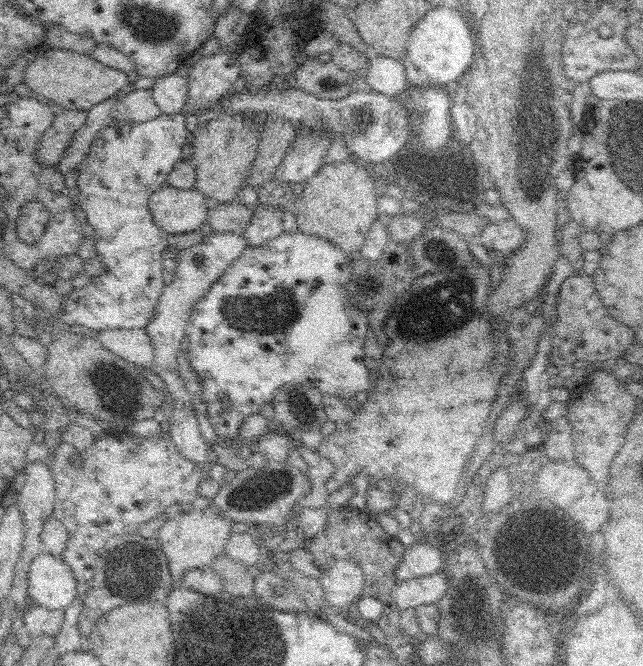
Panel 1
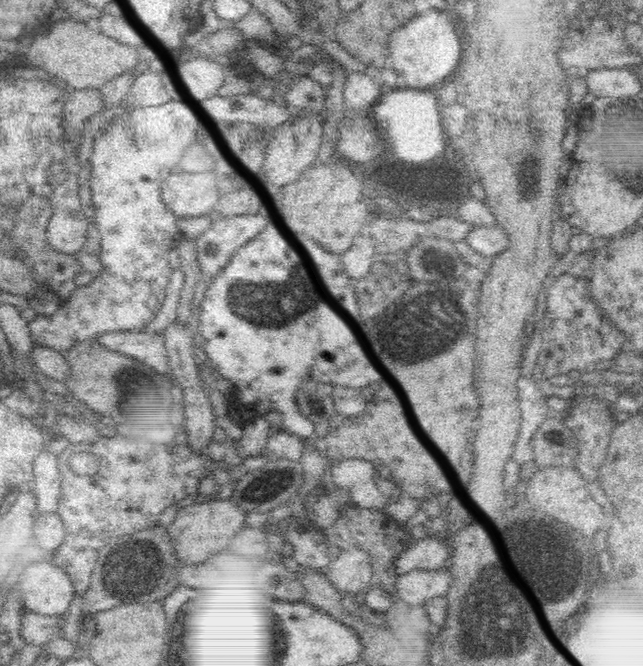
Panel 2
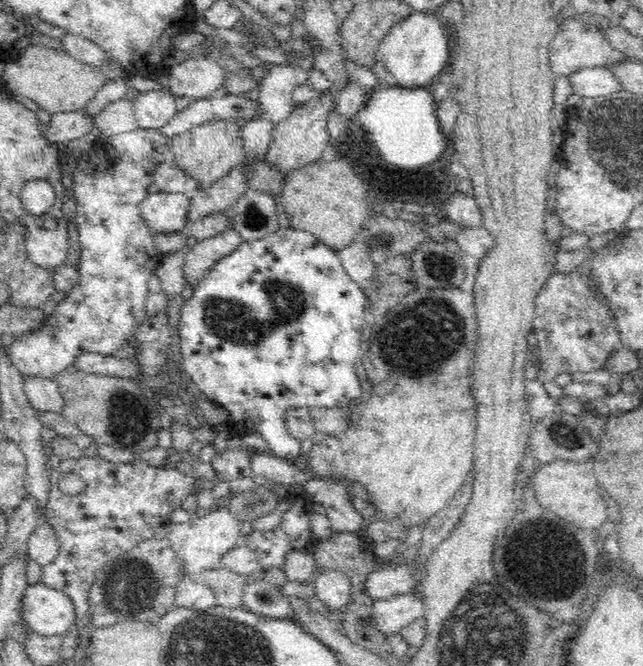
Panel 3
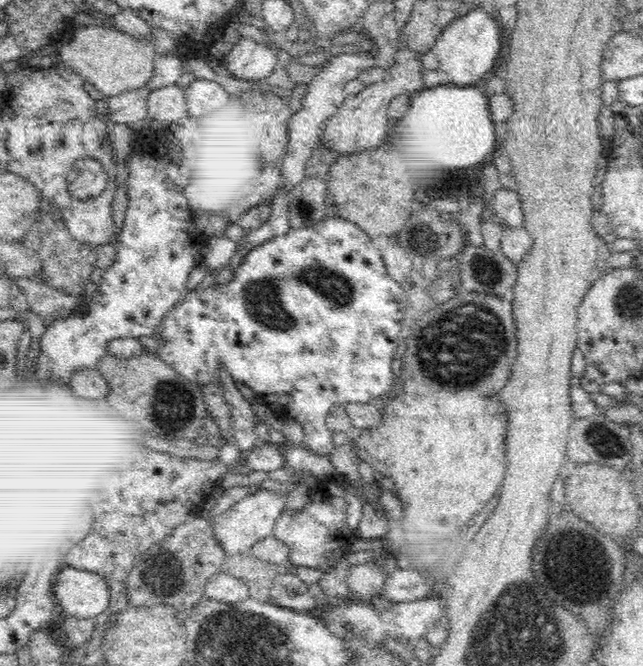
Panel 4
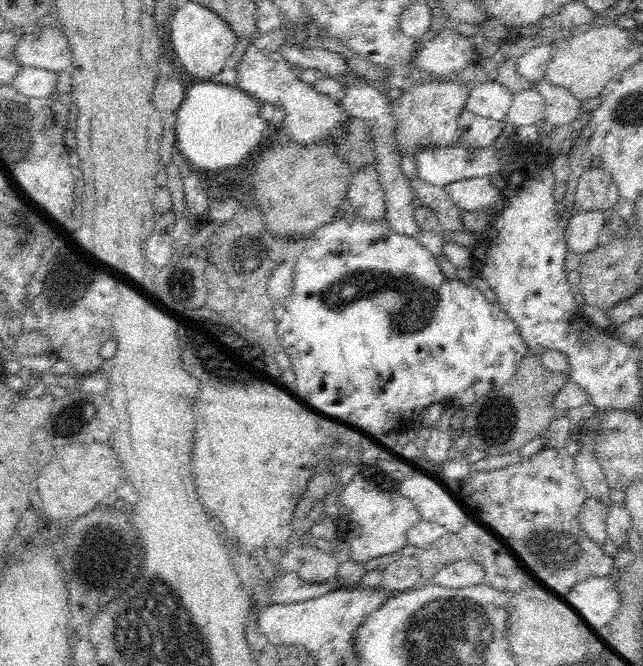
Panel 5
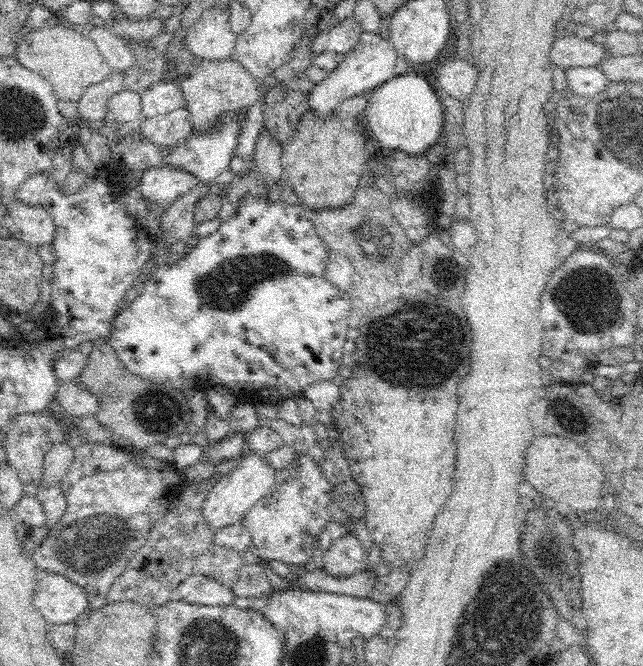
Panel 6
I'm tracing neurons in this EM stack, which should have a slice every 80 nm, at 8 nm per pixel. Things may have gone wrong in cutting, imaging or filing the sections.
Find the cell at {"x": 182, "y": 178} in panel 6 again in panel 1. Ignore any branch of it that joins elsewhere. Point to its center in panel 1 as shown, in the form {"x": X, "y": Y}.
{"x": 178, "y": 211}

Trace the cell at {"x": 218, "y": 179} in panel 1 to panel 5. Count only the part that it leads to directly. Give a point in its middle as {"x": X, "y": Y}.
{"x": 428, "y": 111}

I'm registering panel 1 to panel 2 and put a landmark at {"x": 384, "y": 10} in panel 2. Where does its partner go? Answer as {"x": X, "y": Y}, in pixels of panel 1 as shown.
{"x": 401, "y": 0}

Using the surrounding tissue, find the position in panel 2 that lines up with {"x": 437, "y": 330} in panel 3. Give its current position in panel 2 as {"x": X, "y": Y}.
{"x": 435, "y": 328}

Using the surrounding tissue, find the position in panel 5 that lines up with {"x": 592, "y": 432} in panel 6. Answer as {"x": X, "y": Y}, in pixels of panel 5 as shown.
{"x": 50, "y": 433}

